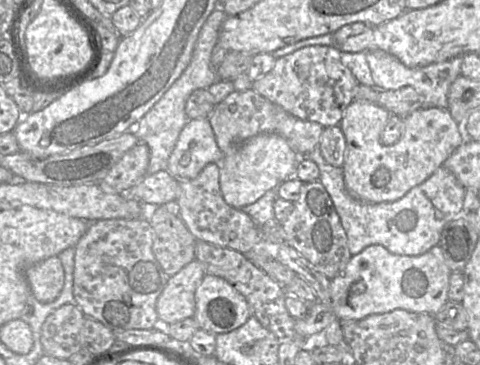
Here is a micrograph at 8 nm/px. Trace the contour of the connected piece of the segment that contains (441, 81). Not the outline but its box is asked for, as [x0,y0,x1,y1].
[366,50,463,109]

